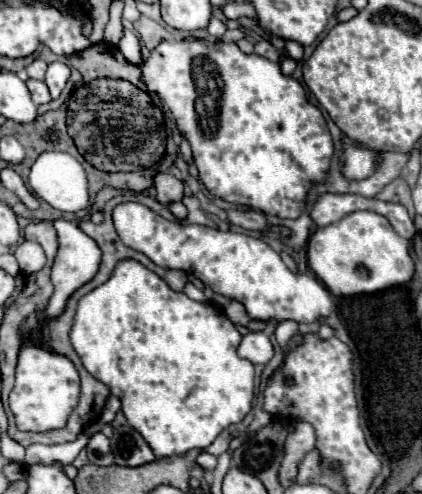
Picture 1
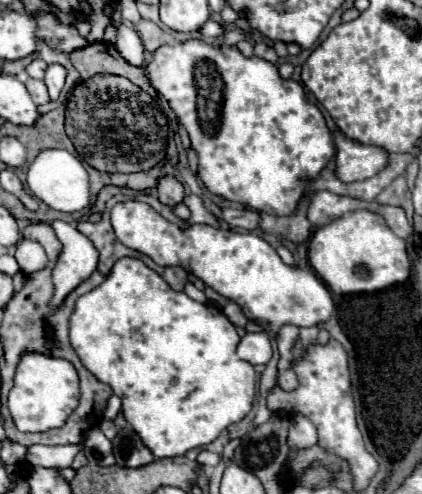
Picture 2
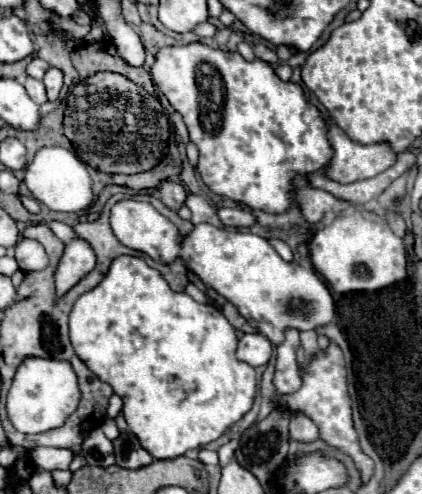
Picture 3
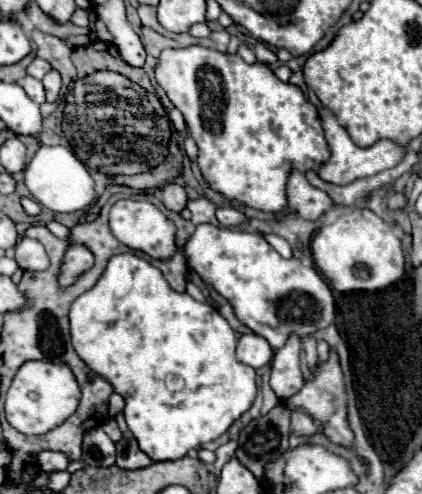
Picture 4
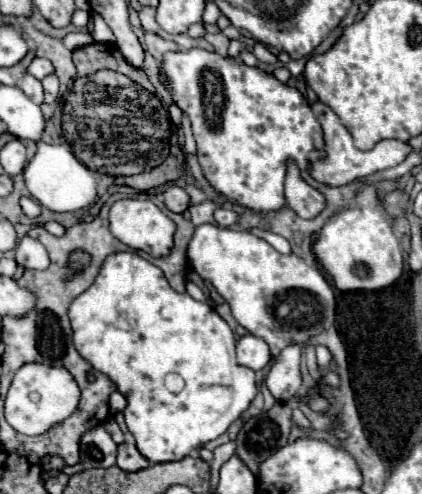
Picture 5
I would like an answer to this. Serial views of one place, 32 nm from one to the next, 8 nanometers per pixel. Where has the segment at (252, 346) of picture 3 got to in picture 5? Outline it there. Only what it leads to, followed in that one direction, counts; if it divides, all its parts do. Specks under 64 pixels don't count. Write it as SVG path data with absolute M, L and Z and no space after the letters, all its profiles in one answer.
M246 334L238 340L236 356L238 356L238 364L248 366L252 370L260 370L260 368L268 366L272 360L272 352L270 352L268 344L252 334Z

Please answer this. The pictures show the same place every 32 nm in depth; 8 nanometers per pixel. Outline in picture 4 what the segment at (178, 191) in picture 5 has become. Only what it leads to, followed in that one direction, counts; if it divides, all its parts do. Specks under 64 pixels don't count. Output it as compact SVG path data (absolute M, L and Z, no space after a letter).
M170 182L170 184L164 184L160 192L162 192L162 202L164 202L164 206L166 206L168 210L180 212L180 210L186 206L188 194L186 194L184 186Z

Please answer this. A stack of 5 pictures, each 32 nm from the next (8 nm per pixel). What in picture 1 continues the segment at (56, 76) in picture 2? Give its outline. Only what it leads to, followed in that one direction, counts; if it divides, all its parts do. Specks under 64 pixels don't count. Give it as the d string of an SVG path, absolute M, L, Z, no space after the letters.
M52 62L52 64L48 64L46 80L44 82L50 88L52 98L58 98L60 96L60 92L64 90L68 78L70 78L70 68L64 62Z

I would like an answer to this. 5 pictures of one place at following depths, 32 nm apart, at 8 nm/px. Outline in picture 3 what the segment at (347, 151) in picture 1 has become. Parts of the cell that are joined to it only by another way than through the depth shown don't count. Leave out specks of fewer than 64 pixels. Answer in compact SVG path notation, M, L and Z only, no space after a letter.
M336 124L328 126L328 136L334 148L328 176L340 184L372 178L394 164L396 154L388 148L388 144L356 144Z

